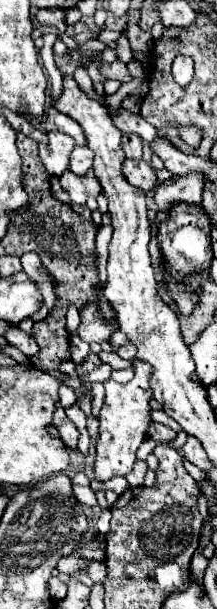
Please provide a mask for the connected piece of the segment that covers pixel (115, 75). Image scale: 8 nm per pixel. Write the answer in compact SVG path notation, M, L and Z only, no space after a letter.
M119 59L113 61L113 63L103 63L103 65L99 67L99 71L101 71L101 75L105 75L107 79L117 79L117 81L121 81L121 83L131 81L131 75L129 75L125 63L119 61Z

